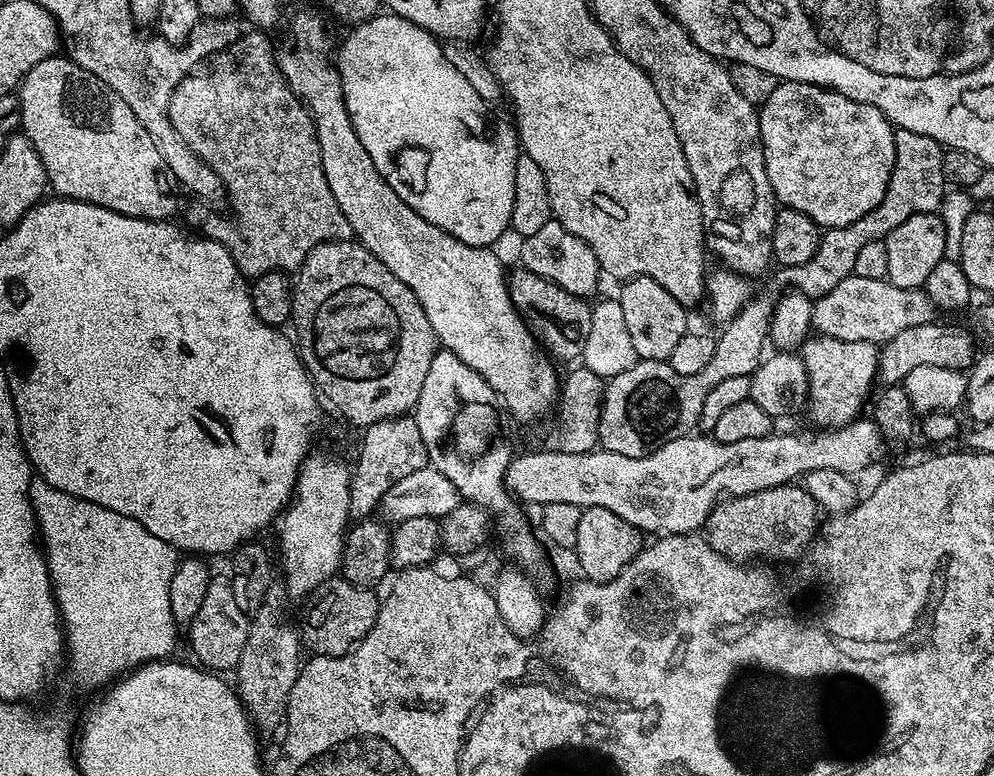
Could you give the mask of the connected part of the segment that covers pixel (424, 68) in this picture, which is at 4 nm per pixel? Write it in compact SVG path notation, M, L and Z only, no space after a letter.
M377 14L368 20L360 21L351 31L352 33L341 44L339 41L334 59L336 68L340 72L342 94L346 98L346 110L350 114L350 122L354 126L358 138L362 138L362 146L366 146L366 154L370 154L370 158L374 158L374 166L378 170L378 174L382 174L382 178L392 187L394 194L398 194L398 198L402 198L402 202L406 202L406 206L410 206L410 210L414 210L419 216L426 218L426 222L446 230L446 234L458 238L458 242L466 242L466 246L475 248L495 245L495 240L504 231L506 233L509 231L512 222L514 166L516 159L522 155L515 127L509 121L507 124L504 120L492 120L488 124L489 105L478 96L477 91L466 82L466 79L458 74L454 66L448 64L441 48L441 41L437 37L431 36L422 26L401 16Z

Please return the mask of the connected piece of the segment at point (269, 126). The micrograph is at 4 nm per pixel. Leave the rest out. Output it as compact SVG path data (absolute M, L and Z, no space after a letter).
M250 30L245 31L239 40L235 40L229 48L225 48L223 52L216 53L203 66L191 72L180 85L174 90L174 94L170 98L170 106L168 107L168 117L174 126L174 130L180 136L180 141L195 154L201 162L214 170L214 174L218 174L218 178L224 183L227 203L232 203L232 212L236 215L236 228L232 224L227 224L220 216L215 216L212 212L207 212L205 205L200 202L193 203L193 208L188 212L188 220L192 224L200 224L204 220L203 235L210 240L216 240L218 243L227 247L232 253L234 262L238 266L238 270L246 278L255 278L274 272L277 270L299 269L304 263L306 254L310 254L310 250L314 250L314 246L325 244L326 242L338 242L339 240L353 239L352 227L350 222L346 222L346 214L342 214L342 210L338 207L338 201L334 199L334 193L330 191L330 182L326 182L326 170L322 170L322 154L318 150L318 138L314 130L314 122L310 118L308 109L305 108L303 102L290 90L290 86L280 73L280 68L276 65L276 50L273 41L268 41L263 31Z

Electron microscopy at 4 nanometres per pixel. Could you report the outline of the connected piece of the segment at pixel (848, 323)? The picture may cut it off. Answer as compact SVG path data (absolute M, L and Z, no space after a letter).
M855 275L842 278L830 294L812 306L812 326L821 336L842 338L846 342L870 342L883 346L898 330L922 326L937 319L938 309L923 288L894 286L887 278L862 278Z

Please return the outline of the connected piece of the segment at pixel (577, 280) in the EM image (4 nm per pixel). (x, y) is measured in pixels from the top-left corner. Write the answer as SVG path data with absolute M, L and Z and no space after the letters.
M555 218L546 222L546 226L540 227L537 232L523 237L520 243L519 263L527 272L538 274L564 290L570 290L570 294L591 297L591 292L602 281L602 273L598 258L594 258L594 250L582 238L570 234L566 226L562 226Z

